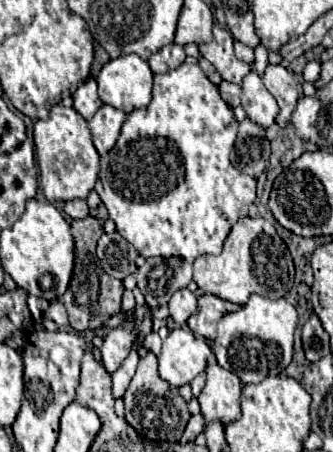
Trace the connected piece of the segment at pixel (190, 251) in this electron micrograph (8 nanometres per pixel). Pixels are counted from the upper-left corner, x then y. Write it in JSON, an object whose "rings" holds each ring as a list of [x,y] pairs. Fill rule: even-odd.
{"rings":[[[182,63],[174,71],[154,75],[154,91],[152,91],[150,105],[146,109],[134,109],[126,117],[126,121],[122,125],[122,133],[120,133],[116,145],[108,153],[110,163],[100,165],[100,173],[98,173],[98,181],[96,181],[96,193],[100,195],[102,203],[106,205],[110,219],[116,223],[116,231],[138,251],[138,255],[142,255],[144,259],[150,259],[150,257],[180,257],[180,259],[186,259],[188,263],[192,263],[200,255],[218,255],[222,251],[222,245],[224,245],[232,225],[240,217],[248,215],[248,207],[256,199],[256,177],[242,173],[230,161],[230,149],[234,147],[236,133],[238,133],[238,123],[236,123],[236,119],[232,115],[232,109],[224,103],[224,99],[218,93],[218,87],[214,83],[210,83],[210,79],[204,75],[200,65]]]}

